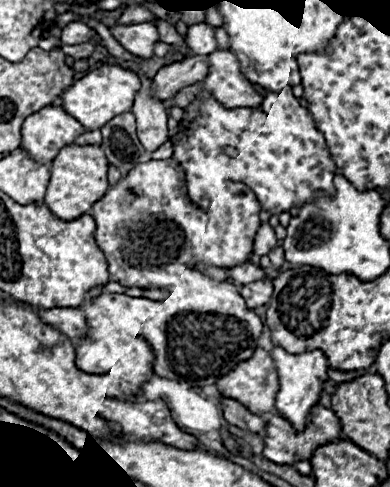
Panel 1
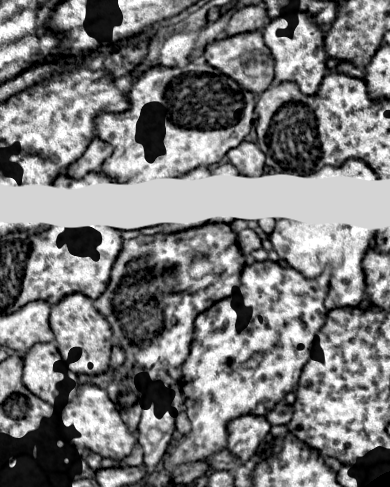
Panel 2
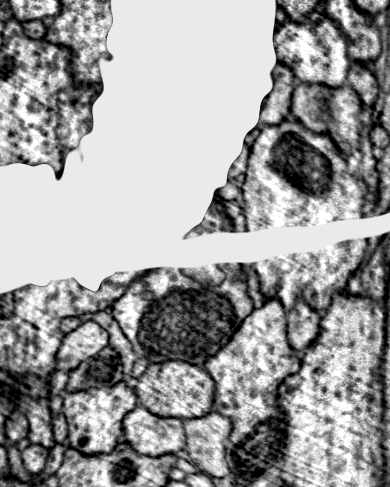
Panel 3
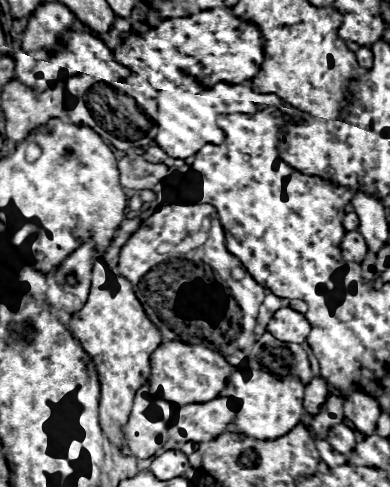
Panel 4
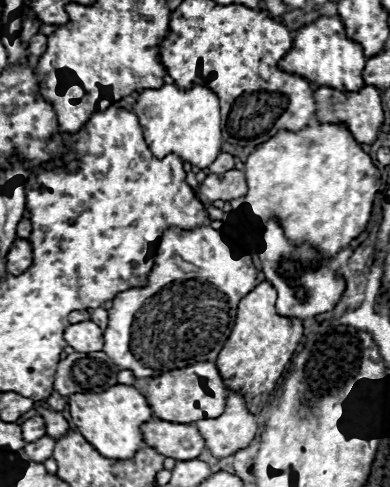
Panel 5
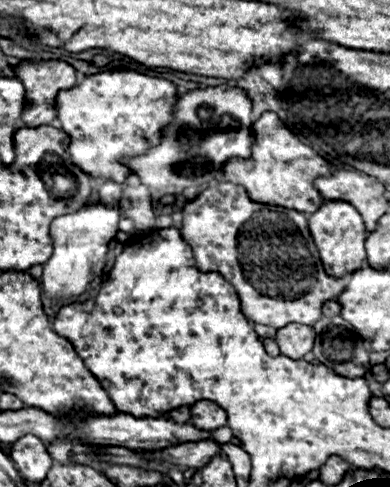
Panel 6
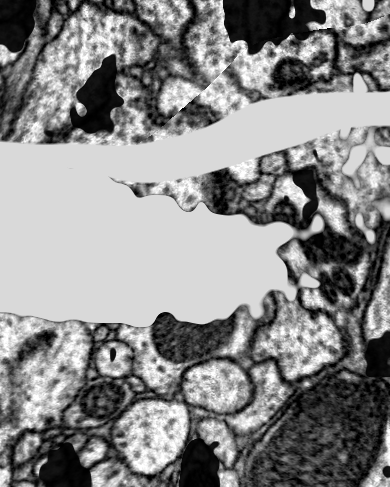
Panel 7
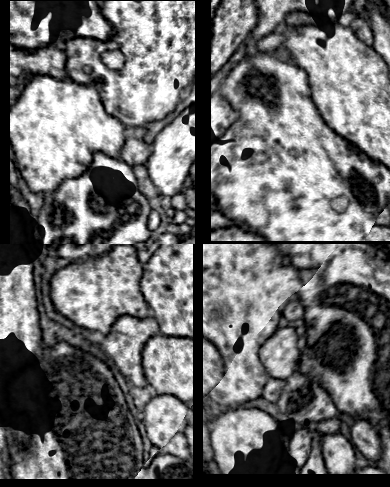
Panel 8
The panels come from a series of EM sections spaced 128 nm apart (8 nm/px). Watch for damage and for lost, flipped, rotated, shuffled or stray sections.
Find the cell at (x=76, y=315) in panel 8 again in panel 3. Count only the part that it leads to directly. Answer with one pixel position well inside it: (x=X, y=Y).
(x=247, y=374)

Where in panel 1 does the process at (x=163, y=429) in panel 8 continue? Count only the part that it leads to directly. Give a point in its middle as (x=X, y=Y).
(x=44, y=133)

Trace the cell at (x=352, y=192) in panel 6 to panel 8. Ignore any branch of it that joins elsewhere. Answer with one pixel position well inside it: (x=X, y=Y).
(x=123, y=343)

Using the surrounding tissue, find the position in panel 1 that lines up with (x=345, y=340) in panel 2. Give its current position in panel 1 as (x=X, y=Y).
(x=354, y=153)

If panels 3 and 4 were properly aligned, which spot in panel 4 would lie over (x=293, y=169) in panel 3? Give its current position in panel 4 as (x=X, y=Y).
(x=73, y=171)

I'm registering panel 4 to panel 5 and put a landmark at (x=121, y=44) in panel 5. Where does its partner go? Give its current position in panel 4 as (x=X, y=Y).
(x=287, y=55)

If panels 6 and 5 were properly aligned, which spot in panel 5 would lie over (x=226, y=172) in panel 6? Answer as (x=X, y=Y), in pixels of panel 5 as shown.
(x=263, y=280)

